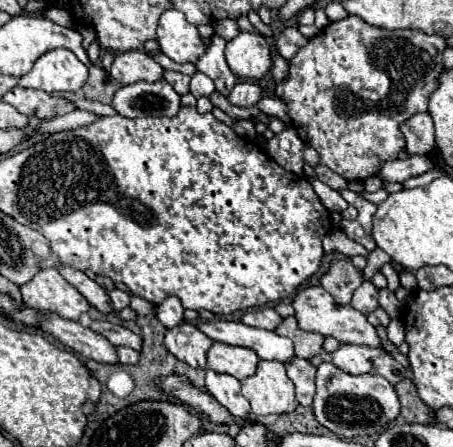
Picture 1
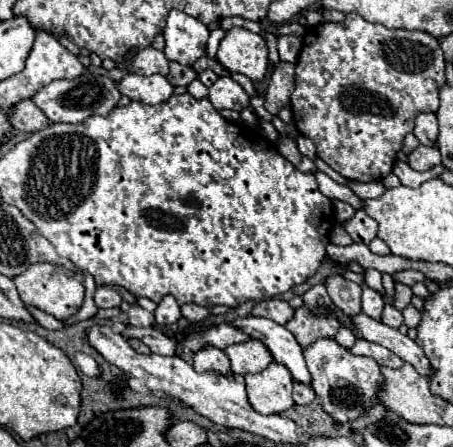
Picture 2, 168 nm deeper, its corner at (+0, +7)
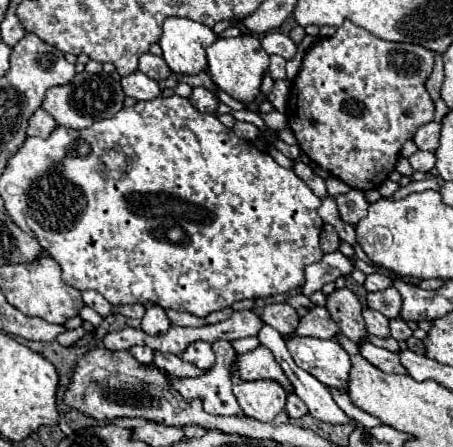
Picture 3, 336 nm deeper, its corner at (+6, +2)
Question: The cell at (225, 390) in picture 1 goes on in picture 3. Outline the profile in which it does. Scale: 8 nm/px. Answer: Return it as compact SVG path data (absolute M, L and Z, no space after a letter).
M193 342L183 354L181 358L185 362L191 362L193 366L197 366L199 370L209 370L213 368L213 362L215 362L215 354L213 354L213 348L211 344L207 342Z

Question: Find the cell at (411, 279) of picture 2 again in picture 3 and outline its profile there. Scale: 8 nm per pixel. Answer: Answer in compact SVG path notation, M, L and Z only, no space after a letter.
M375 272L375 274L369 274L365 284L363 284L369 292L377 292L377 290L387 290L393 286L393 278L381 274L381 272Z

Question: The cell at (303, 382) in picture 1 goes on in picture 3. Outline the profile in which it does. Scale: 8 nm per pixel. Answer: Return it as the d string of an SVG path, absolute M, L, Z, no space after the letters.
M287 394L287 406L285 406L285 412L291 416L291 418L301 418L307 414L307 406L301 398L297 398L297 394Z

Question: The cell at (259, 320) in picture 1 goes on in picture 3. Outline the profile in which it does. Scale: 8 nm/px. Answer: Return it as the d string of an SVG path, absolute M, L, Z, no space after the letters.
M267 304L261 310L261 320L273 326L279 334L291 334L299 324L299 314L289 304Z

